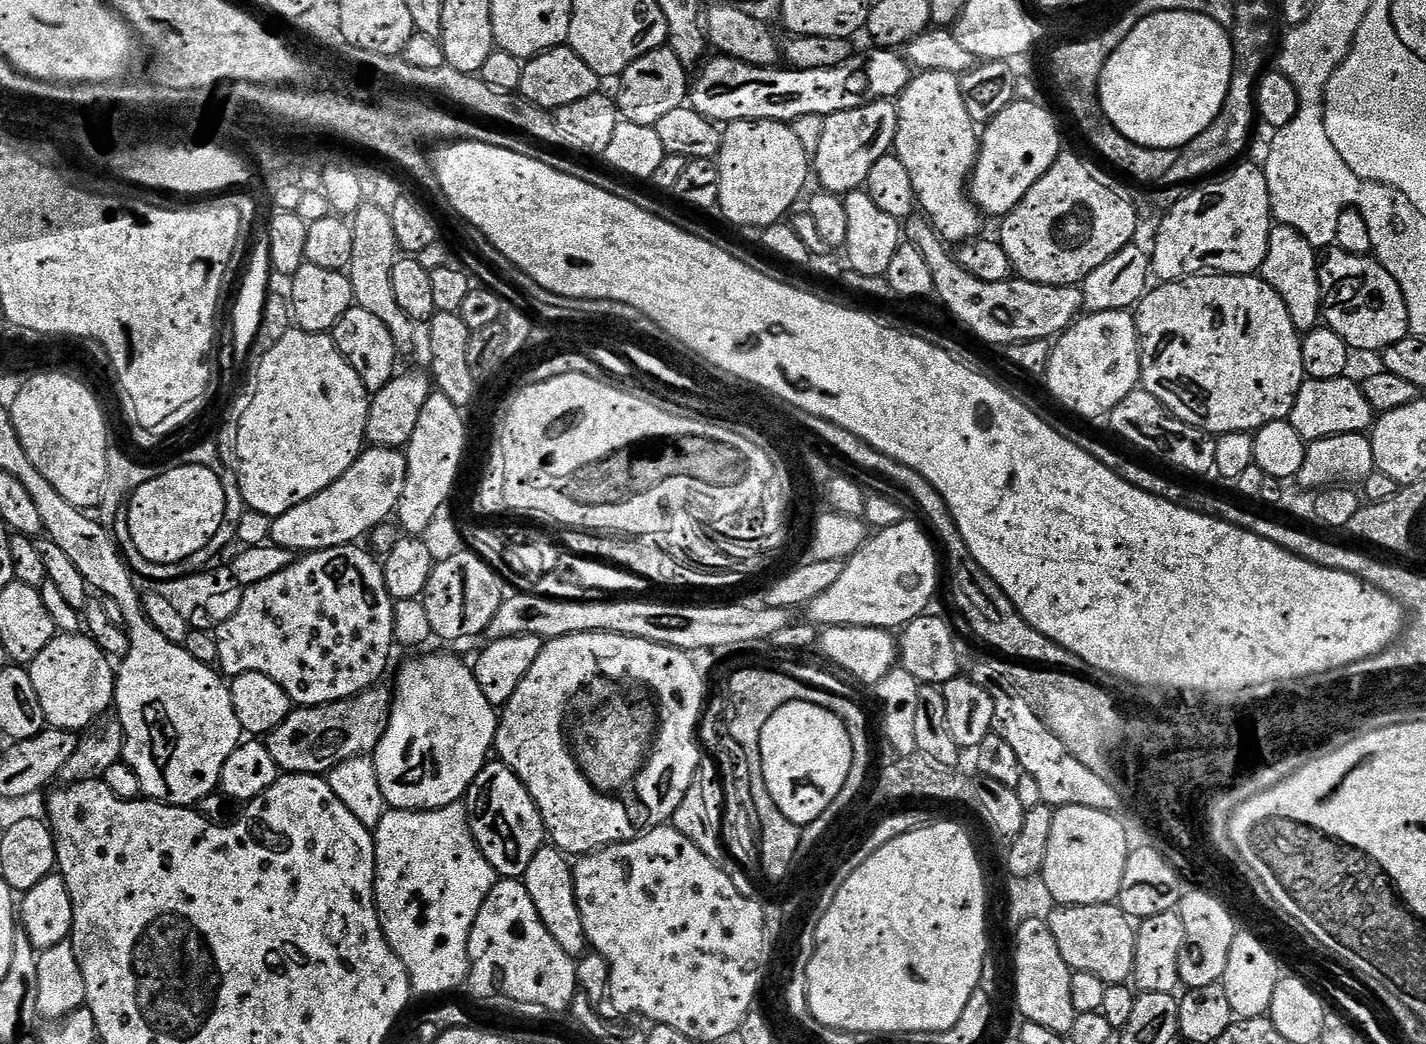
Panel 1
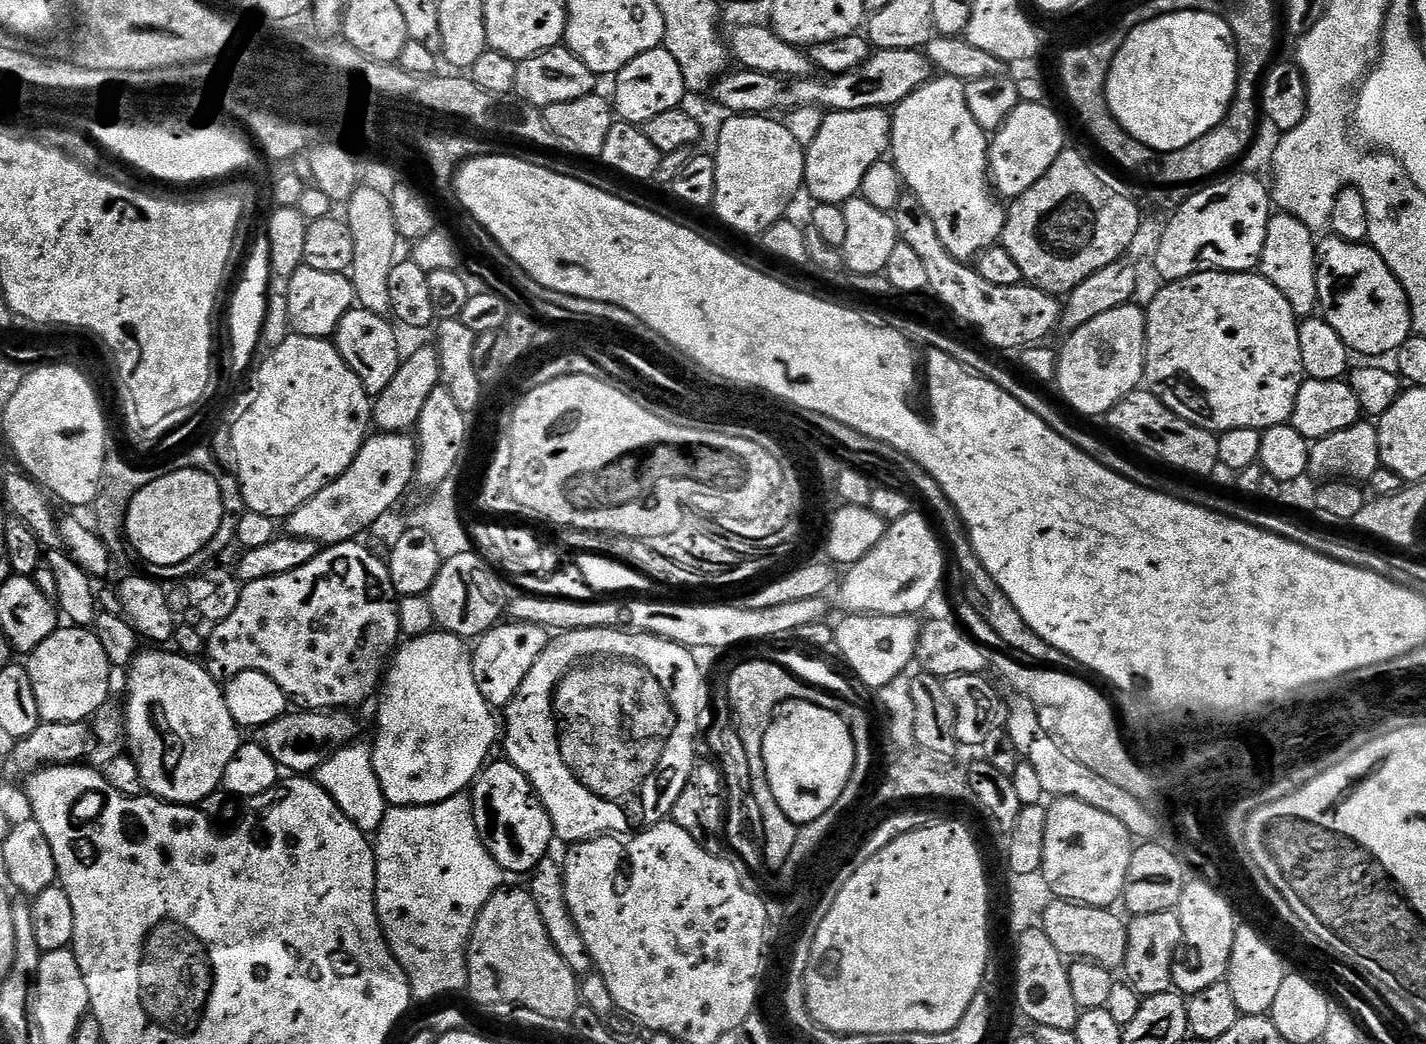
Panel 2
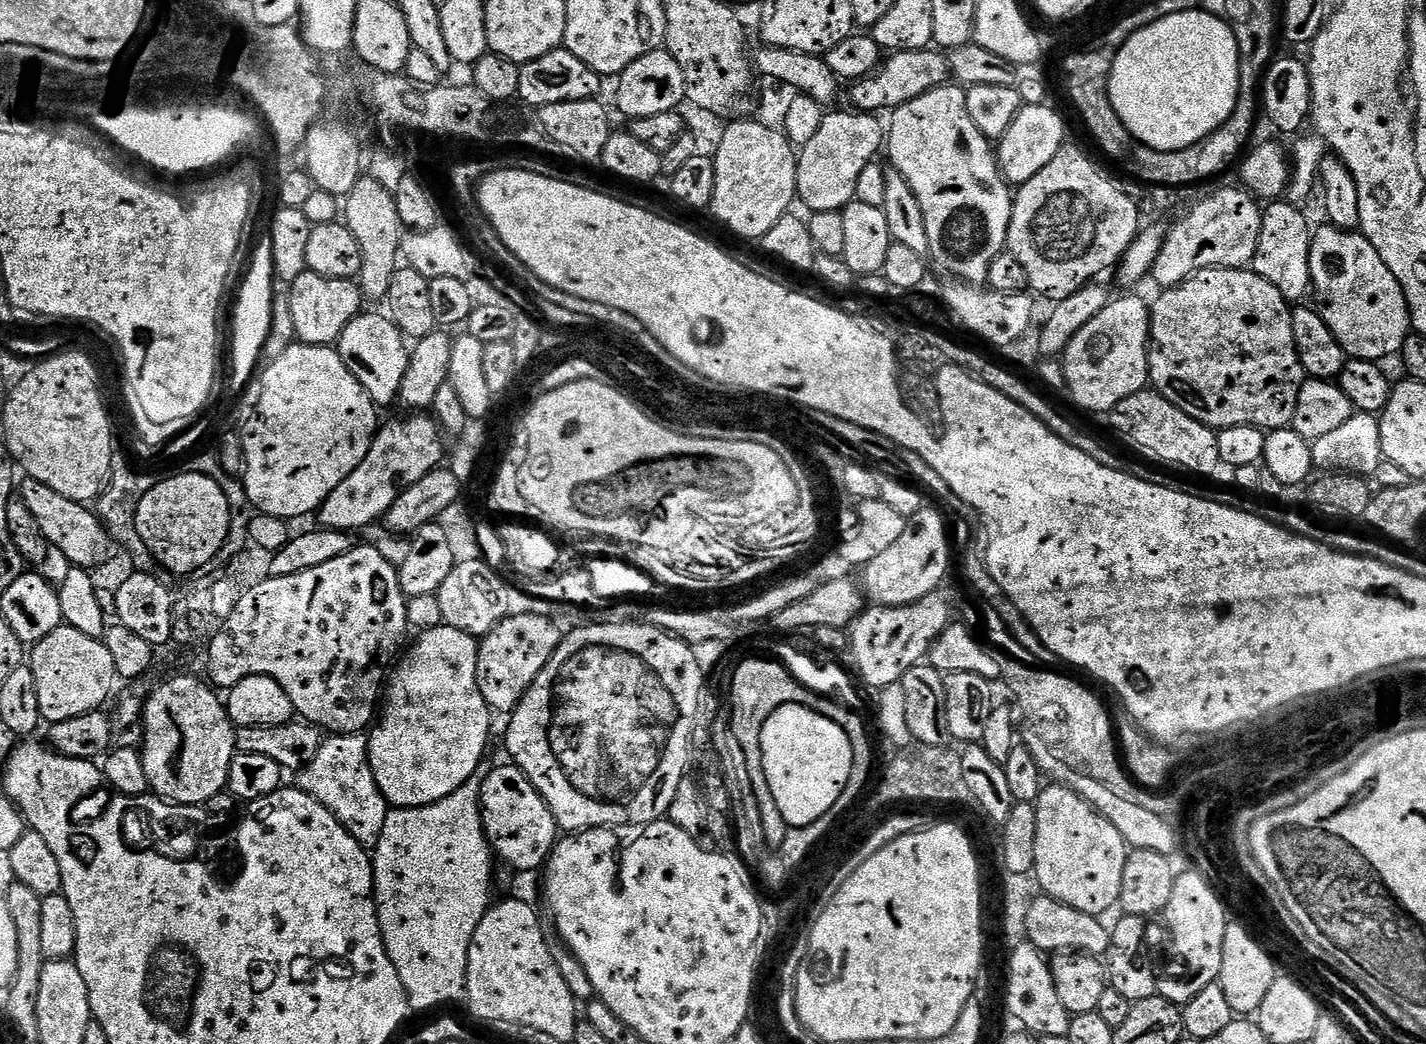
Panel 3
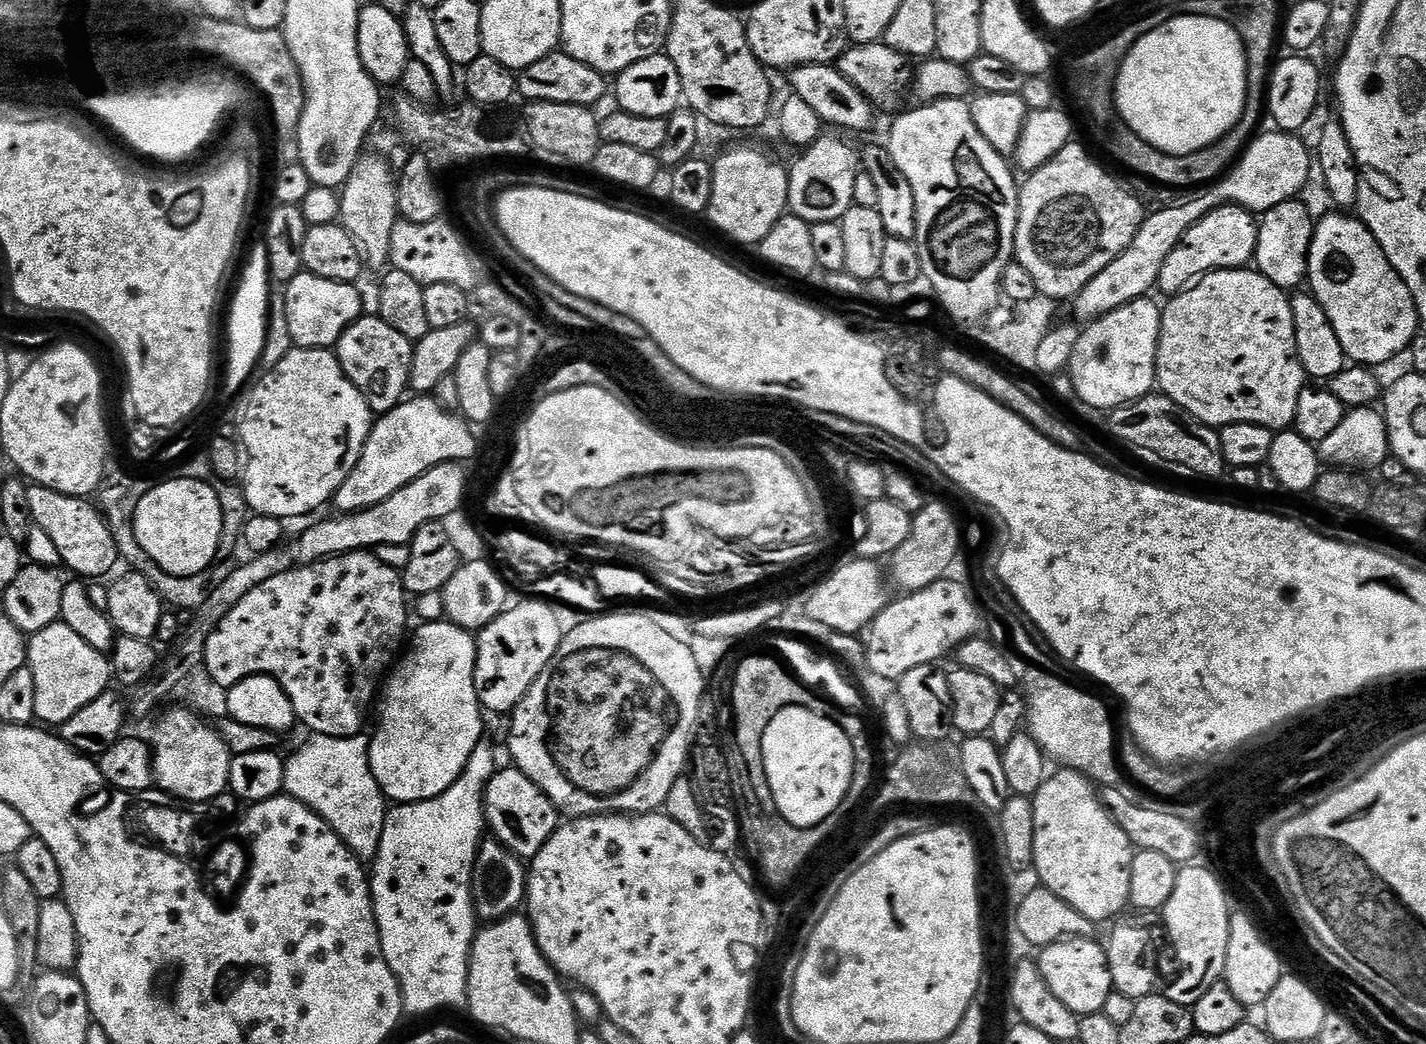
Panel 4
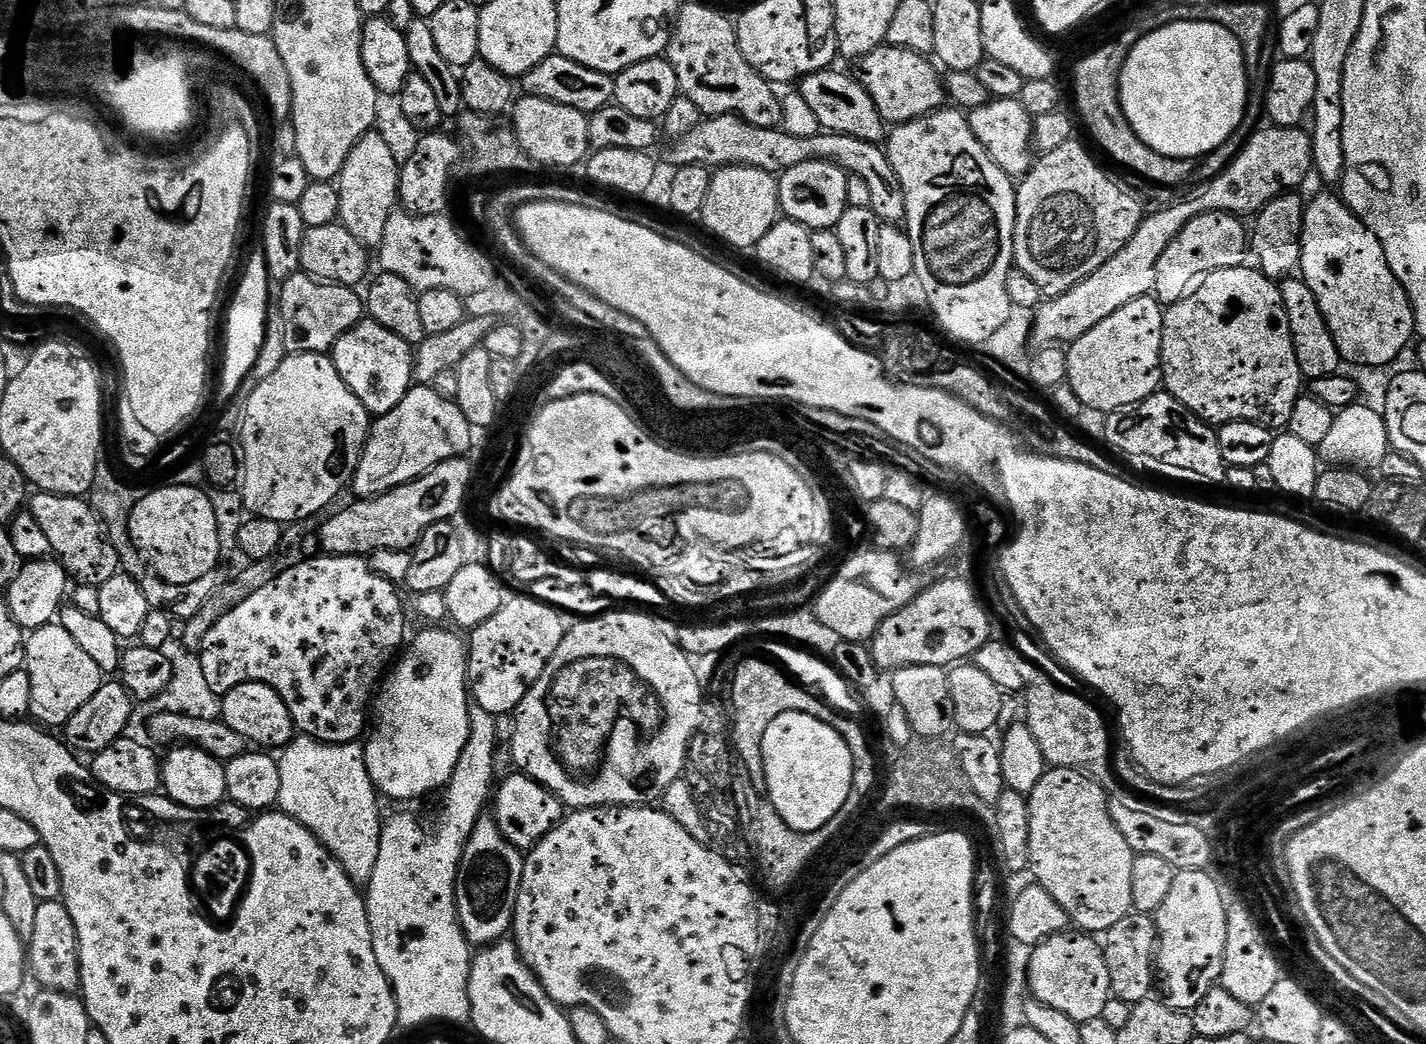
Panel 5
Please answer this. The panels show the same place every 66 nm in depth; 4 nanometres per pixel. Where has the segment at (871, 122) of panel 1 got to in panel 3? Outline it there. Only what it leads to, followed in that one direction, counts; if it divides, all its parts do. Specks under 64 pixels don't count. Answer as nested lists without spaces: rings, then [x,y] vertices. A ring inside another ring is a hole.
[[[855,110],[848,112],[829,111],[825,115],[822,126],[818,126],[818,134],[810,138],[799,149],[796,169],[798,170],[798,182],[796,183],[796,194],[799,203],[808,207],[809,213],[814,212],[838,212],[843,210],[849,203],[856,199],[856,187],[858,177],[862,170],[866,170],[868,164],[877,159],[876,155],[881,155],[882,149],[886,144],[886,128],[882,123],[879,124],[877,117],[872,114],[865,114]]]

